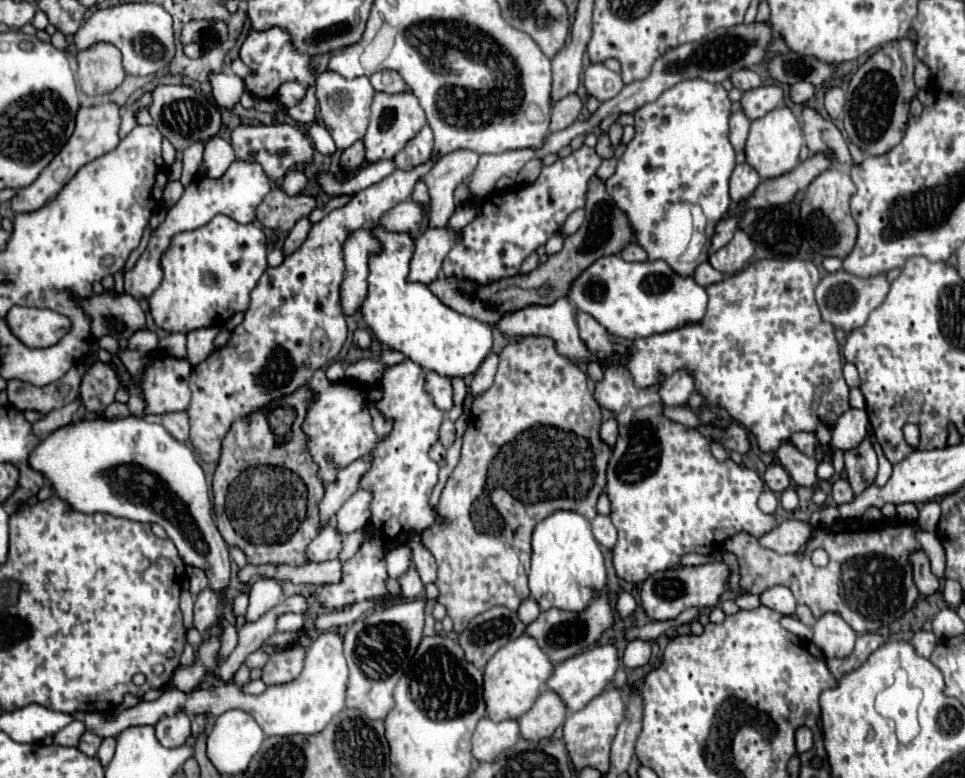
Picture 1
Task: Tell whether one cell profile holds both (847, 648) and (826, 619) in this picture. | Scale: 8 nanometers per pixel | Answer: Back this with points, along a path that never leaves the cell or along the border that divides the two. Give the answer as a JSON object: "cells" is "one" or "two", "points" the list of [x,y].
{"cells":"one","points":[[849,637]]}

